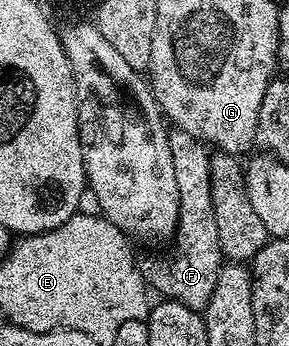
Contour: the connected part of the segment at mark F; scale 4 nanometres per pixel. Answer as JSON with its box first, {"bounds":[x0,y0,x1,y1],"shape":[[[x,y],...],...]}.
{"bounds":[139,127,223,311],"shape":[[[176,127],[169,129],[169,146],[179,183],[179,219],[171,242],[173,254],[170,255],[169,262],[141,257],[139,266],[150,290],[158,289],[162,298],[183,303],[183,307],[203,311],[211,299],[211,291],[215,291],[215,279],[219,279],[223,264],[219,227],[215,227],[215,211],[211,207],[211,153],[204,141],[198,141],[190,133],[184,133]]]}

